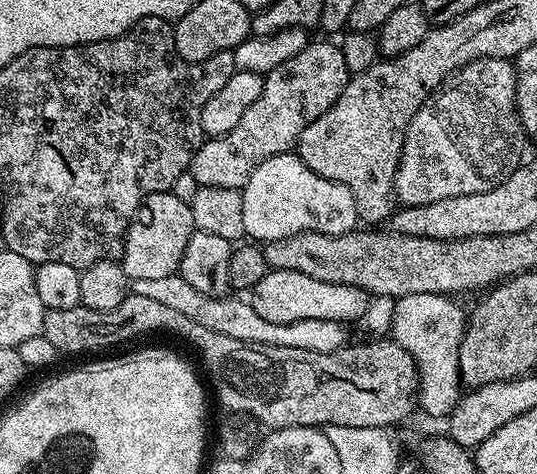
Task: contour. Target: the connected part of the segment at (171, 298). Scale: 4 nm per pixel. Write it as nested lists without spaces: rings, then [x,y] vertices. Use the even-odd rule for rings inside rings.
[[[180,276],[168,279],[140,279],[133,282],[132,292],[144,295],[148,299],[156,299],[180,311],[180,315],[188,315],[204,327],[216,331],[220,335],[228,335],[232,339],[240,339],[253,345],[271,345],[272,347],[301,347],[303,351],[327,352],[326,329],[328,323],[324,319],[299,319],[292,323],[268,323],[262,316],[256,315],[249,300],[237,301],[237,296],[209,297],[204,291],[196,291],[189,283],[184,283]]]

